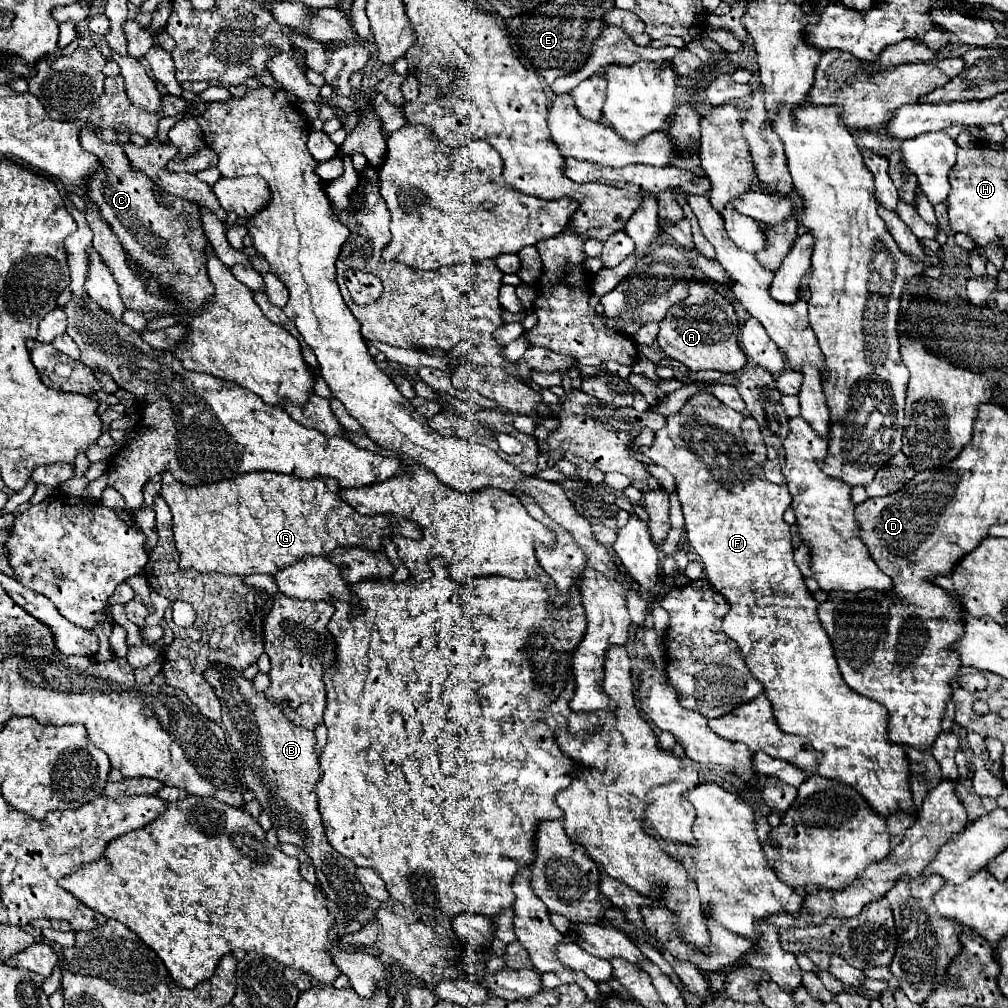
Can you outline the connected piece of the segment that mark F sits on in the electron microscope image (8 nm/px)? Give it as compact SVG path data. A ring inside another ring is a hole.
M683 404L681 412L679 414L673 414L673 416L667 416L667 424L655 432L655 440L651 446L641 446L639 452L645 454L647 458L651 458L655 464L667 468L673 476L675 476L675 484L677 484L677 494L679 494L679 500L681 500L681 508L683 508L683 516L685 516L685 530L687 530L687 540L693 548L693 552L699 556L699 560L703 562L705 566L705 574L707 574L707 580L709 584L721 592L729 604L731 604L731 610L729 614L723 618L723 632L735 640L741 648L741 654L747 662L747 668L753 672L753 676L765 686L765 694L773 706L773 714L779 722L779 728L787 734L797 734L797 736L805 736L813 742L815 750L817 750L817 774L819 776L825 776L825 778L833 778L833 780L839 780L843 784L849 784L853 786L867 802L869 806L881 814L881 816L889 816L897 810L903 810L903 812L911 812L913 808L913 798L911 798L911 790L909 790L909 762L907 762L907 756L905 756L905 750L897 744L891 744L887 740L887 710L885 706L877 704L877 702L871 702L869 698L865 696L859 696L857 692L853 692L841 678L841 672L837 668L837 660L835 660L835 654L833 654L833 648L831 648L831 640L829 636L825 634L821 622L819 622L819 616L817 616L817 608L819 608L819 602L811 596L811 592L807 590L805 582L803 582L803 576L799 572L799 568L795 566L793 562L793 542L791 542L791 530L789 526L783 522L783 512L789 508L791 504L791 494L787 490L785 484L773 484L773 482L767 482L765 474L763 474L763 468L757 466L757 462L753 462L749 458L749 452L745 450L745 442L741 438L741 422L749 416L747 410L743 412L737 412L729 406L719 406L719 408L713 408L713 406L693 406L693 404Z

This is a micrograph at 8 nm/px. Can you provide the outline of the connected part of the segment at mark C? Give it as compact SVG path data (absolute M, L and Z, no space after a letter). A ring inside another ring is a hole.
M81 128L81 148L101 158L101 170L89 178L89 198L97 202L101 218L113 226L125 250L139 266L145 266L161 286L173 286L173 290L181 294L181 306L209 302L209 294L213 294L213 286L209 286L209 276L205 274L209 242L203 232L199 208L173 194L163 194L163 202L169 202L169 206L159 206L153 196L151 180L141 172L133 172L121 146L103 142L89 128Z

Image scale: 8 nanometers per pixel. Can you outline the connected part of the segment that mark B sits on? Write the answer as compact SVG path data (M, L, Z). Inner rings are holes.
M209 666L209 670L205 670L205 680L213 686L217 698L221 700L221 720L229 734L229 742L243 762L247 790L255 792L255 800L271 816L279 842L293 846L297 844L311 858L323 892L349 918L357 920L361 926L371 922L375 918L379 900L365 894L355 876L357 866L333 850L323 832L315 794L315 782L321 774L315 752L315 732L289 722L281 706L269 702L263 692L255 692L253 682L231 666Z

